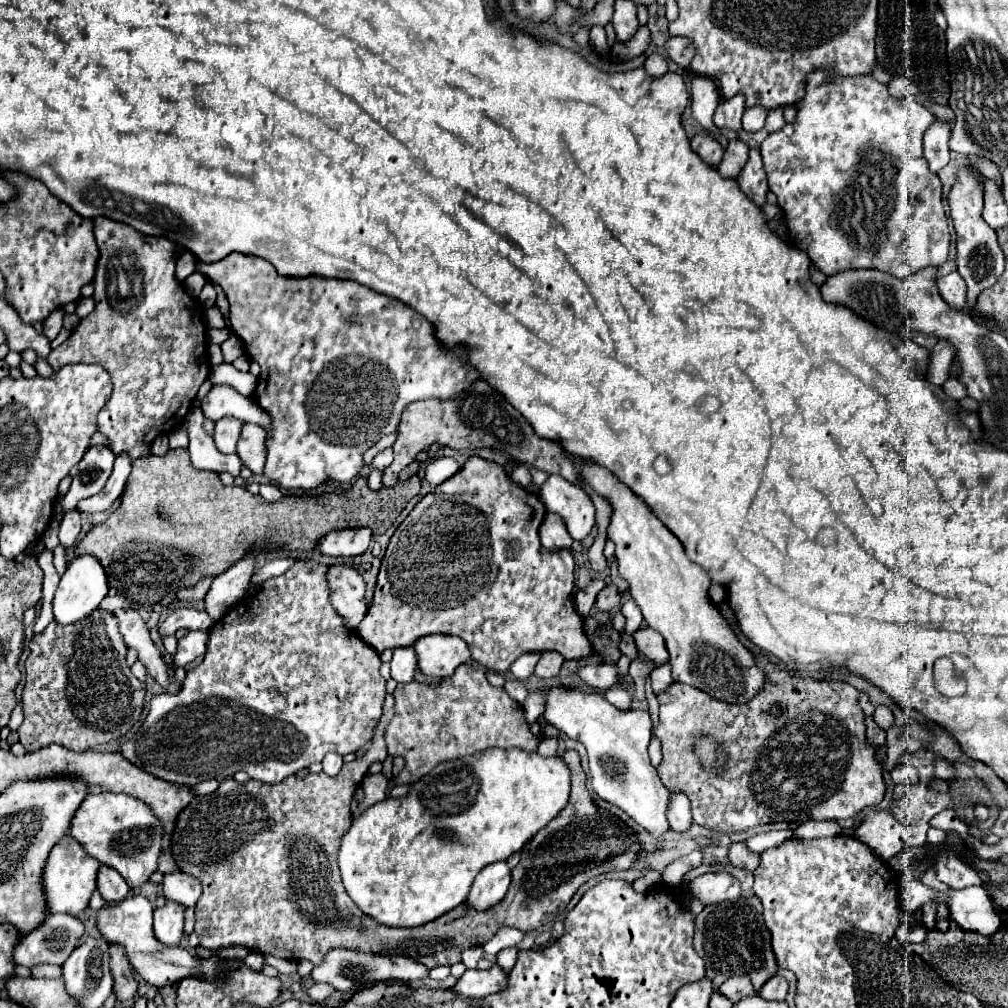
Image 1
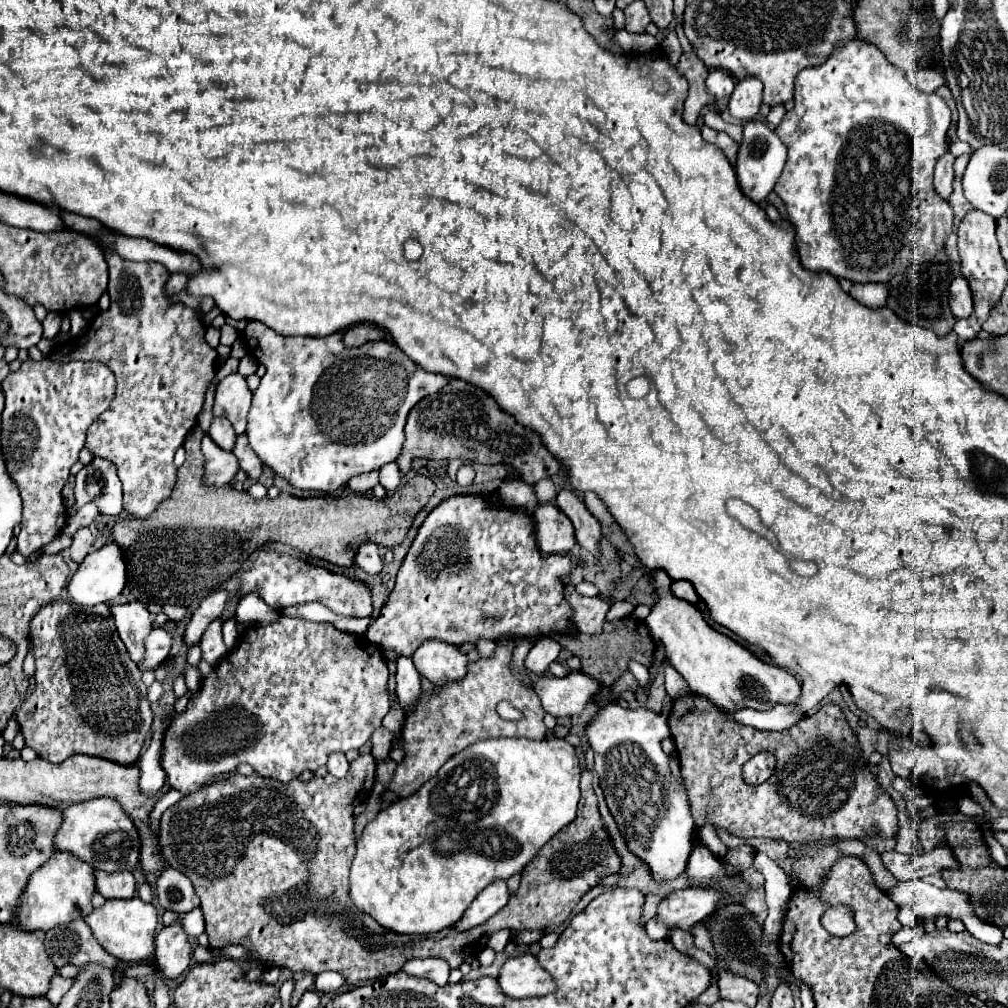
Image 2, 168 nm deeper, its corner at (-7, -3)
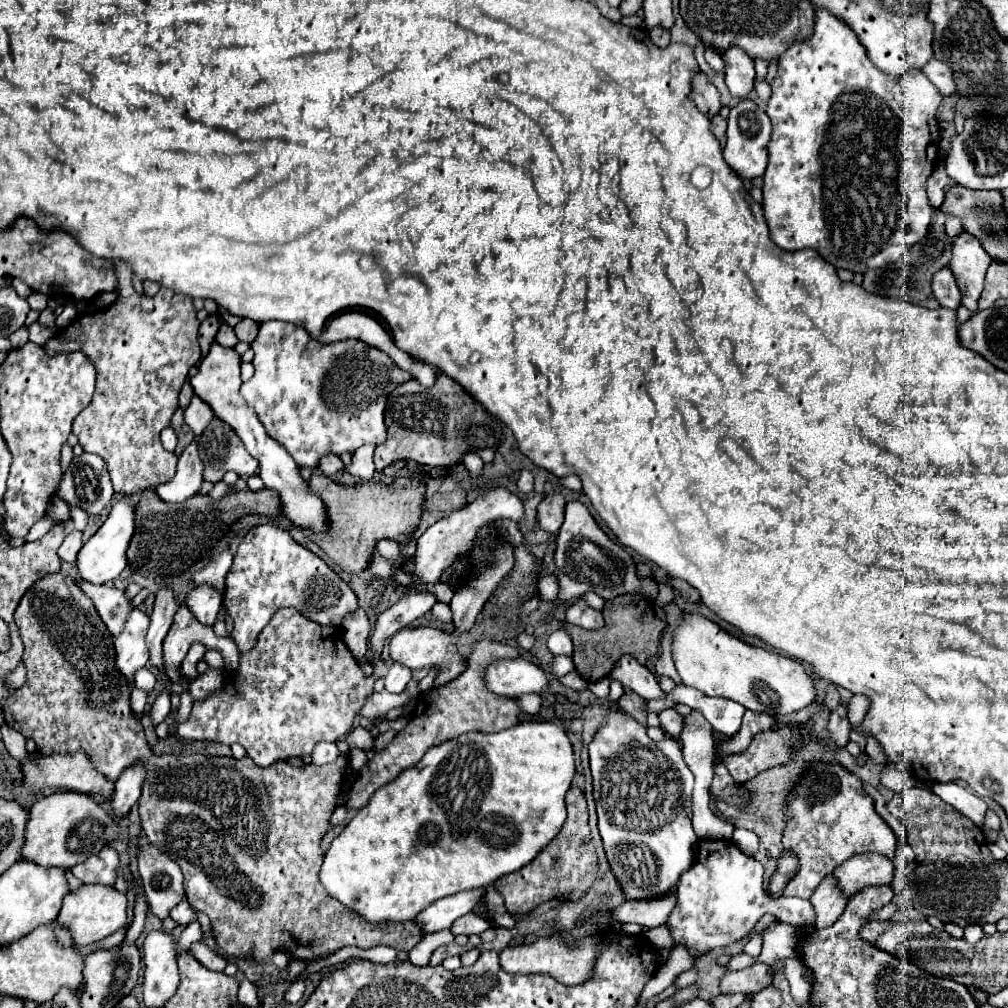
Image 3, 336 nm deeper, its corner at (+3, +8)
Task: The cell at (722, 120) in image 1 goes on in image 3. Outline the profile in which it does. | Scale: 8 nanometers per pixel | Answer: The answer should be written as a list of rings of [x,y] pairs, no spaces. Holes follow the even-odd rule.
[[[741,48],[723,50],[721,56],[725,60],[725,84],[729,86],[729,92],[737,98],[745,98],[755,82],[753,58],[749,58]]]

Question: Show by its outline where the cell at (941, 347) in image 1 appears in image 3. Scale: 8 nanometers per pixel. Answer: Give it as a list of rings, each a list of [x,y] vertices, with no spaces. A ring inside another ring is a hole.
[[[961,234],[953,244],[953,256],[949,260],[949,270],[953,272],[957,286],[963,294],[963,306],[977,312],[977,302],[983,292],[985,272],[991,264],[989,254],[983,250],[979,240],[971,234]]]

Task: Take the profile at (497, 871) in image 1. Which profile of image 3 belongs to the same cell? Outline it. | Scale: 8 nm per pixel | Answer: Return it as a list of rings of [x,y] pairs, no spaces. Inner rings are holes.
[[[465,890],[461,894],[441,898],[441,902],[433,902],[433,906],[421,910],[421,914],[415,918],[415,924],[421,928],[423,934],[451,928],[451,924],[459,916],[471,912],[483,896],[485,890]]]

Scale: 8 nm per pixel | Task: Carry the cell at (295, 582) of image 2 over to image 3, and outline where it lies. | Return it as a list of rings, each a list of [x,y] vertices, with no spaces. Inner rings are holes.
[[[267,522],[251,528],[241,538],[225,578],[223,604],[233,618],[229,636],[243,654],[257,644],[257,634],[261,634],[279,608],[295,608],[321,626],[339,626],[349,612],[357,610],[357,596],[319,556],[293,542],[287,530]]]

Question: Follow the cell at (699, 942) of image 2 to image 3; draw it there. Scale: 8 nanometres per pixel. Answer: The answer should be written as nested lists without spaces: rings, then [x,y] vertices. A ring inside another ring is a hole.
[[[753,964],[751,968],[737,970],[737,972],[727,972],[721,980],[721,992],[723,994],[733,994],[733,992],[743,992],[747,996],[757,994],[759,990],[767,988],[773,984],[773,972],[767,964]]]

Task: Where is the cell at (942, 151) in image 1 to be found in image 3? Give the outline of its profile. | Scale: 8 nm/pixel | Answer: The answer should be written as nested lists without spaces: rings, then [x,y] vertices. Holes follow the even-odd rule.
[[[939,162],[937,166],[935,166],[935,170],[933,170],[933,174],[929,176],[929,180],[927,180],[927,196],[929,196],[929,204],[935,208],[935,210],[939,210],[939,206],[943,204],[943,188],[947,186],[947,184],[951,184],[953,180],[949,178],[949,174],[945,172],[945,166],[943,166],[943,162]]]

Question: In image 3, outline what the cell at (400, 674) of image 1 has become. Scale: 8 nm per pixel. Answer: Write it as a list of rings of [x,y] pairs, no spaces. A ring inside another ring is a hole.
[[[391,664],[389,674],[385,676],[385,690],[393,692],[393,694],[401,694],[407,686],[407,682],[411,680],[411,670],[399,664]]]

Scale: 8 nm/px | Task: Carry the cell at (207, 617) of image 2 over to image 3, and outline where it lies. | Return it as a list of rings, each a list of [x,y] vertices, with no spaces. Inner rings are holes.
[[[181,604],[173,616],[173,624],[163,640],[163,666],[165,674],[171,682],[179,682],[181,662],[187,656],[187,650],[193,642],[203,642],[209,648],[217,648],[225,656],[225,664],[229,670],[237,670],[239,652],[233,640],[217,638],[211,626],[197,626],[193,624],[193,614]]]

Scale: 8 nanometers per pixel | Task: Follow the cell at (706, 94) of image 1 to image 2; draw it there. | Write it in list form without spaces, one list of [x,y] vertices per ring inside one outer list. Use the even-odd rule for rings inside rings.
[[[715,69],[715,71],[709,71],[705,85],[707,85],[707,93],[715,101],[721,101],[721,99],[725,99],[725,97],[729,97],[733,93],[735,80],[732,75],[727,75],[725,71]]]

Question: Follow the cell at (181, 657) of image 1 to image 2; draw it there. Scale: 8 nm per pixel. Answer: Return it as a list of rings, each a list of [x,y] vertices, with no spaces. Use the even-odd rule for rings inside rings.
[[[215,619],[215,621],[205,629],[199,645],[201,645],[203,659],[205,659],[209,665],[217,665],[217,663],[227,655],[227,647],[225,647],[223,637],[221,637],[221,619]]]

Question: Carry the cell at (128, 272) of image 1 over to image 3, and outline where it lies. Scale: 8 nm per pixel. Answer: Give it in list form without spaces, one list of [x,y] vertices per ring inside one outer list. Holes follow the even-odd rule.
[[[115,262],[115,270],[119,276],[117,286],[121,288],[119,298],[109,308],[93,314],[91,318],[77,318],[71,330],[65,328],[65,334],[59,332],[57,336],[53,336],[45,344],[45,350],[49,356],[83,352],[95,364],[95,370],[99,370],[93,400],[75,418],[73,434],[77,434],[79,444],[85,452],[93,452],[105,460],[115,492],[131,496],[147,488],[155,488],[157,484],[169,482],[175,474],[177,456],[161,446],[159,434],[163,428],[169,426],[171,416],[179,406],[179,390],[187,380],[189,368],[199,362],[201,348],[197,340],[199,320],[191,296],[179,296],[171,292],[171,300],[155,300],[145,294],[137,294],[131,286],[133,272],[127,266],[127,262]]]

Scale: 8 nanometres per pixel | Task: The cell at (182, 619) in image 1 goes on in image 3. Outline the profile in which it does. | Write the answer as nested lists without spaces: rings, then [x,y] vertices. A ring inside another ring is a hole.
[[[133,608],[125,622],[125,630],[119,636],[111,636],[117,656],[117,670],[121,670],[121,674],[127,678],[131,686],[133,686],[133,674],[149,660],[149,650],[145,646],[147,626],[149,626],[149,616],[139,608]]]

